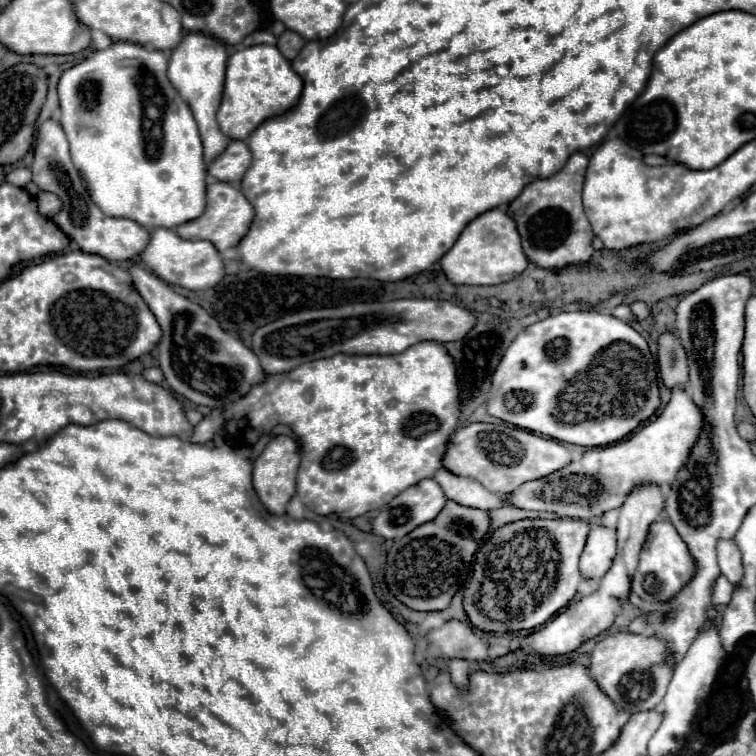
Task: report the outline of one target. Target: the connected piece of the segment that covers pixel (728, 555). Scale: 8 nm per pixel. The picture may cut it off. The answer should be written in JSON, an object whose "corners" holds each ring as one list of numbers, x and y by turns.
{"corners":[[720,542,718,544,718,566,722,570,722,574,736,586,740,584,742,576,744,576,744,568,742,568,742,560,740,560,740,550,736,550,734,542]]}

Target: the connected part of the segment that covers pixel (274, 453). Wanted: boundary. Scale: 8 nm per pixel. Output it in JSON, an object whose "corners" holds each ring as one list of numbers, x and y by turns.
{"corners":[[276,436,268,442,264,452,254,460,254,490,270,514,286,514,286,506,296,492,296,470,300,456,296,454,296,442,290,436]]}

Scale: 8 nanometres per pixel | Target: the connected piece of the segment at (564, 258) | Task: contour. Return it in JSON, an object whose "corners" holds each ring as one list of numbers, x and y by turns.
{"corners":[[572,154,572,158,568,158,566,166,560,172,548,178,532,180,522,190,522,194,514,202,510,202,506,210,518,226,526,258,544,270,558,270,570,264,584,264,590,262,594,256,594,232,582,208,582,184,586,176,586,166,586,154]]}

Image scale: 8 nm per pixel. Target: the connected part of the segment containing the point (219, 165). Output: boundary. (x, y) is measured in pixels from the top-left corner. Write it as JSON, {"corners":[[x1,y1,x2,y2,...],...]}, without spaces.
{"corners":[[230,140,226,150,208,164,208,174,212,174,216,180,238,184,244,172,248,170,252,160,252,154,242,140]]}

